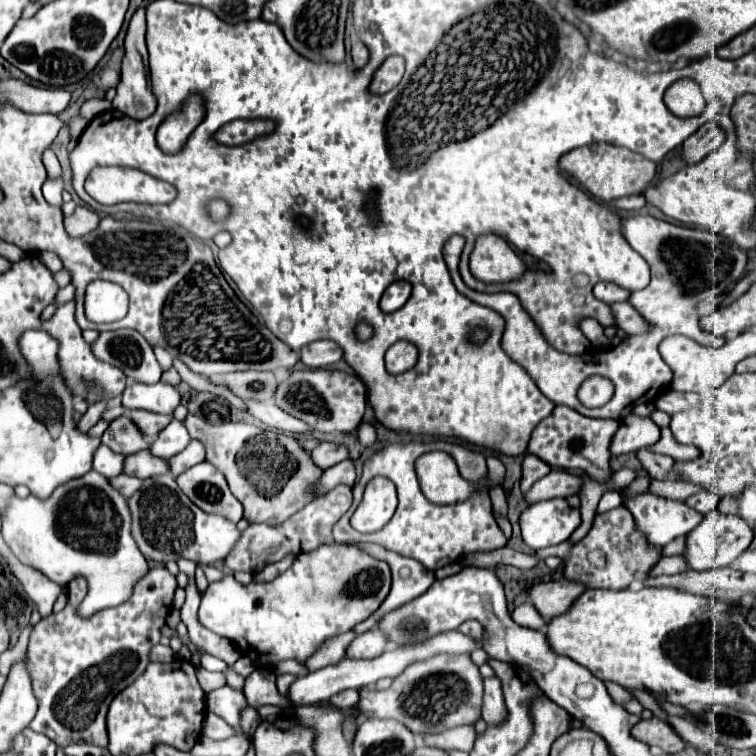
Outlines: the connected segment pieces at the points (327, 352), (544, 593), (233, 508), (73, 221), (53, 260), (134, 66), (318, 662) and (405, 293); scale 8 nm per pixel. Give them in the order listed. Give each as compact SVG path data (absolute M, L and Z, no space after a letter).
M318 340L310 346L304 346L300 352L300 360L308 368L328 368L342 360L342 348L332 340Z
M560 578L554 582L530 586L528 596L530 596L530 602L534 604L534 608L542 614L542 618L546 622L550 622L552 618L568 612L584 590L586 590L586 584L576 582L576 580L570 582L568 578Z
M200 462L176 478L180 490L204 512L222 514L232 522L242 520L244 506L226 486L224 474L210 462Z
M76 208L70 218L64 218L66 232L74 238L92 232L94 228L98 228L98 224L100 224L100 216L88 208Z
M44 252L44 254L40 256L40 260L42 260L42 264L44 264L48 270L52 270L52 272L62 270L62 260L60 260L56 254L52 254L52 252Z
M138 8L134 12L134 18L130 20L130 26L126 32L126 42L124 42L126 54L122 60L122 78L120 78L120 84L116 86L118 94L112 100L112 106L116 110L120 110L122 114L126 114L134 120L144 120L144 118L152 116L156 110L156 98L154 98L152 88L148 84L147 66L144 59L144 57L148 57L147 47L144 44L144 34L146 34L146 14L144 14L144 8Z
M350 630L350 632L344 632L336 638L330 638L324 642L324 646L306 662L306 666L310 670L316 670L316 668L322 668L322 666L328 666L328 664L336 664L338 660L344 658L350 642L356 638L356 634Z
M398 280L392 286L388 286L380 300L382 312L396 312L398 308L402 308L402 304L406 304L406 300L410 296L410 290L412 290L412 286L404 280Z

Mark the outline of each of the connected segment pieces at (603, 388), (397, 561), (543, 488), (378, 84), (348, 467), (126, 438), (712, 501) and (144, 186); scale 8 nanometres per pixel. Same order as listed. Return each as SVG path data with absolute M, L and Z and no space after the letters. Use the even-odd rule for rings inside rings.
M592 376L580 386L580 402L588 408L598 408L604 406L614 394L614 386L606 378Z
M360 544L360 548L364 548L368 554L372 554L374 558L380 558L384 562L388 562L390 570L392 570L392 588L390 594L386 596L386 600L382 602L382 606L364 622L360 622L358 626L354 626L354 632L366 632L370 628L374 628L382 616L386 616L388 612L404 606L406 602L422 596L434 582L434 572L426 570L420 562L410 560L410 558L402 558L394 552L384 550L382 546L370 546L370 544Z
M552 470L524 494L524 500L526 504L534 504L542 500L552 500L552 498L566 498L566 496L578 494L580 484L582 484L580 476L574 476L566 470Z
M398 56L388 58L388 60L378 68L378 72L374 74L372 90L374 90L376 94L384 94L384 92L392 90L392 88L402 80L402 74L404 74L404 60L398 58Z
M342 460L340 464L328 468L322 474L322 482L318 482L318 490L316 494L326 494L328 490L332 490L338 484L348 484L352 486L356 482L356 468L352 460Z
M120 416L110 422L108 430L102 434L102 444L126 456L136 454L140 450L150 450L150 442L128 416Z
M700 490L698 494L694 494L694 496L690 496L688 500L686 500L686 504L690 506L690 508L694 508L694 510L698 510L698 512L702 512L702 514L708 514L710 510L716 510L718 508L718 498L714 498L714 494L706 494L706 490Z
M104 166L94 168L86 180L86 192L100 204L120 204L120 202L142 202L158 204L170 202L174 198L174 188L160 182L136 168L124 166Z

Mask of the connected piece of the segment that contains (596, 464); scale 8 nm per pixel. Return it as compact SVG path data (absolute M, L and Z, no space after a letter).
M556 406L552 414L546 418L546 426L536 426L532 440L528 444L528 452L542 458L550 466L560 466L566 470L582 470L584 474L604 482L610 476L610 440L618 430L616 420L594 420L578 414L568 406Z

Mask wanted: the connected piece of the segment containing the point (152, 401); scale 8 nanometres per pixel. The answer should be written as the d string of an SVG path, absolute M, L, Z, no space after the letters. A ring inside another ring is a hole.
M162 380L156 384L132 382L122 394L122 404L126 408L142 408L158 414L172 414L174 408L180 404L180 394L174 386Z

